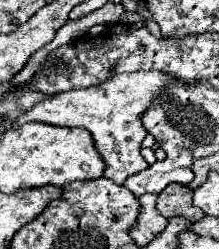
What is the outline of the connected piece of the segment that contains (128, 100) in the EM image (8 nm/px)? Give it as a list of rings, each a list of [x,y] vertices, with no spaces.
[[[132,72],[132,74],[118,74],[98,86],[88,86],[80,90],[70,90],[56,94],[52,100],[38,102],[34,108],[30,108],[22,118],[16,120],[16,124],[24,122],[44,122],[54,126],[66,126],[66,128],[85,128],[92,134],[94,146],[98,154],[104,160],[104,176],[114,180],[116,184],[122,184],[128,176],[142,172],[148,168],[148,162],[140,156],[140,144],[146,136],[146,128],[142,126],[140,118],[144,116],[146,108],[166,90],[168,84],[192,84],[196,80],[176,80],[164,72]]]

